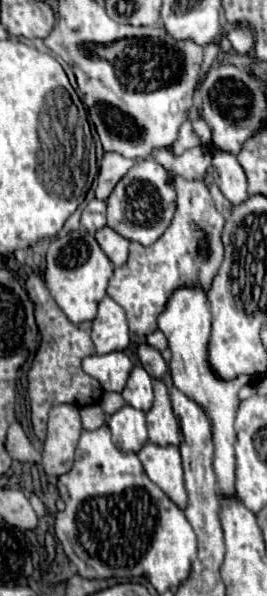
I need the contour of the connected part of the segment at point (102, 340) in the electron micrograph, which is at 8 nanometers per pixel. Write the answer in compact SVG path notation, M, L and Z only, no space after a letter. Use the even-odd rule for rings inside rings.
M105 296L99 302L99 310L93 320L91 338L97 354L125 350L129 346L131 336L127 326L127 314L111 296Z

